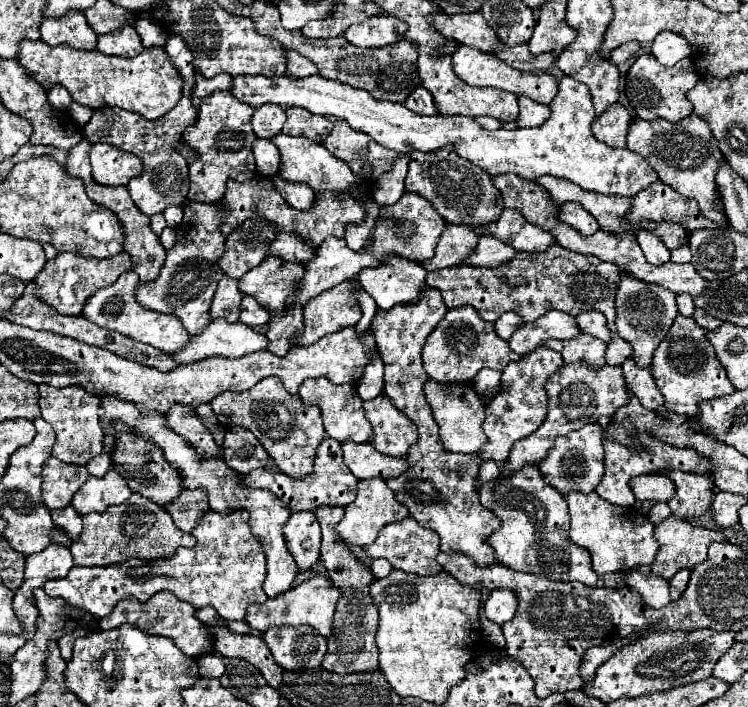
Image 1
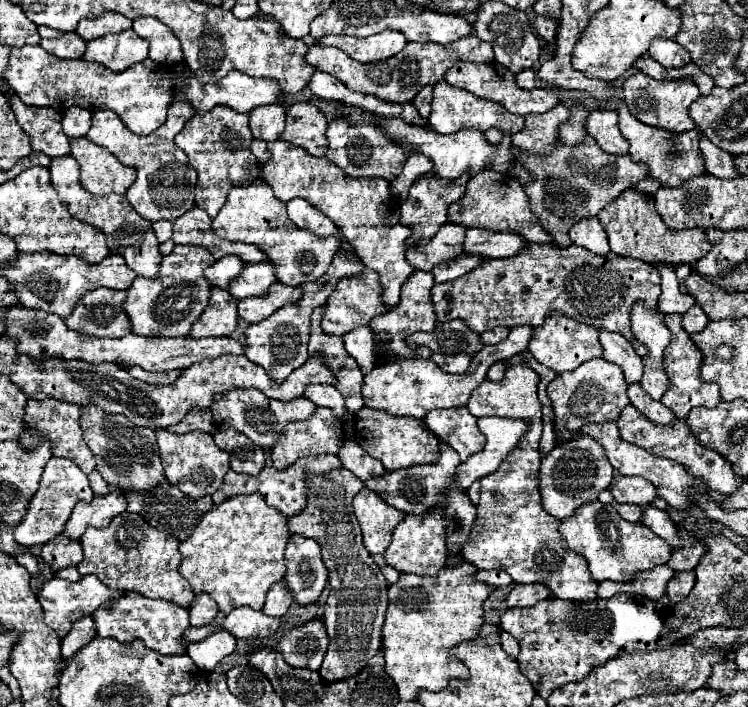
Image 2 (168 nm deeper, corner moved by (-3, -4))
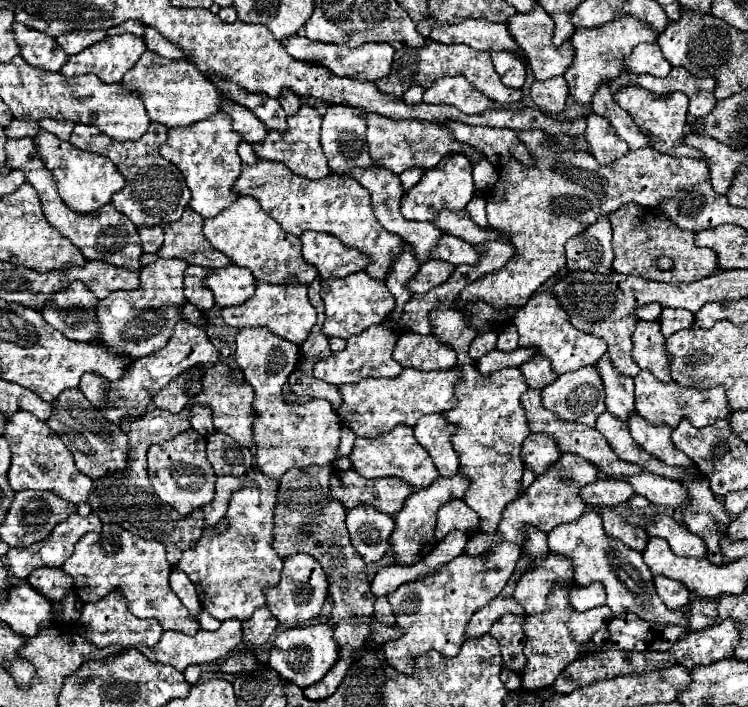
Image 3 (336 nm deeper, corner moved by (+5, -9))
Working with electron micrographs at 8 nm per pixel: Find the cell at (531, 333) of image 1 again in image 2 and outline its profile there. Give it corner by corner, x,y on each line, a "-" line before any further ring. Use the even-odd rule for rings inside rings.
532,326
512,328
504,342
494,344
494,346
484,346
478,354
474,354
464,376
442,372
430,358
428,360
406,358
406,360
396,360
396,362
376,366
372,372
364,376
364,382
362,382
364,406
374,408
374,410
386,410
388,414
394,414
394,416
412,416
418,420
424,418
434,408
466,406
472,390
478,388
482,380
486,378
488,368
498,360
508,360
512,358
512,354
520,354
522,350
526,350
530,338
532,338

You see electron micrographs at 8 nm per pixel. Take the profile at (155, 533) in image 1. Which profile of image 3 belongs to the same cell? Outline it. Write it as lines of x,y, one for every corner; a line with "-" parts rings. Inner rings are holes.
108,523
100,533
84,535
76,543
72,557
66,559
62,569
74,577
76,593
80,599
84,599
84,603
98,601
110,591
120,589
136,617
154,617
164,629
180,631
186,635
194,635
200,629
200,623
188,615
188,609
180,603
170,587
168,577
172,567
166,561
166,549
160,541
136,537
120,525

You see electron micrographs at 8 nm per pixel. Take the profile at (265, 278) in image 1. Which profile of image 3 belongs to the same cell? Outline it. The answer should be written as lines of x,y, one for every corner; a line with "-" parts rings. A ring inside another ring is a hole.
238,265
212,271
206,279
206,285
212,289
218,307
242,305
256,291
256,279
252,273
246,267

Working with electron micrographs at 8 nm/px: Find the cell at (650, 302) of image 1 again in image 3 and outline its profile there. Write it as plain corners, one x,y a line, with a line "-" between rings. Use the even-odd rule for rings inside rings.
640,371
634,377
636,383
636,411
648,419
650,423
668,423
670,427
676,427
680,423
682,417
690,419
692,425
696,427
706,427
716,419
724,419
730,415
730,411
726,409
726,395
724,395
724,387
714,387
714,389
706,389
706,391
698,391
694,387
680,387
674,381
672,383
660,383
650,371

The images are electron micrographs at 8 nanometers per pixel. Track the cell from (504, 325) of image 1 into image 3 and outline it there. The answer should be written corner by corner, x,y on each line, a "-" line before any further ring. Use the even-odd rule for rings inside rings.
488,331
488,333
478,333
470,345
470,357
472,359
480,359
482,355
494,351
496,347
496,333

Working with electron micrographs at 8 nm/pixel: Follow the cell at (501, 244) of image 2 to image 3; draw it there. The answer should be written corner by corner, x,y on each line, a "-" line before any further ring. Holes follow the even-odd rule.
444,235
444,239
440,239
440,247
436,247
436,255
432,255
434,259
442,259
448,261
452,265
476,265
480,261
480,253
476,251
474,245
456,239
452,235

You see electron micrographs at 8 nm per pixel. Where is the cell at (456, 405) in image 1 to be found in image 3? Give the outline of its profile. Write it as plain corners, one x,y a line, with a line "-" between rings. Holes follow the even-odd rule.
444,413
424,415
414,427
416,441
430,453
430,457
442,477
452,477
460,469
458,453
454,451
452,441
450,441
454,431
456,431
456,427
452,423
448,423

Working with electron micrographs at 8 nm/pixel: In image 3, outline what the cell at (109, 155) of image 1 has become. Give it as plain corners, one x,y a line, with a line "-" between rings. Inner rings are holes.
42,131
36,137
36,149
38,149
38,155
44,159
46,167
54,173
62,201
74,211
80,211
80,213
96,211
104,207
116,191
124,187
124,177
118,173
116,165
104,155
82,151
74,147
70,141
62,141
48,131

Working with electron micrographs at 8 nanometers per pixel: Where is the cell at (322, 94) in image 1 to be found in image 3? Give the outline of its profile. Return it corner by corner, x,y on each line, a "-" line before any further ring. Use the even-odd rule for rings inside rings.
146,51
138,59
138,63
124,75
122,83
128,89
138,91
144,99
150,119
166,127
188,127
196,121
202,121
220,113
224,103
232,103
232,99
226,93
222,93
208,77
196,71
192,63
184,59
164,59
150,51

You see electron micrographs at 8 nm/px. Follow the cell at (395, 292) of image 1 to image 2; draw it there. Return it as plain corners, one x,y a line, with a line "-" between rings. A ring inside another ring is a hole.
282,140
270,142
268,150
272,156
268,162
260,164
258,178
274,190
280,202
304,198
314,208
322,210
354,246
356,256
364,262
364,266
380,274
380,284
384,288
382,300
394,308
400,302
400,288
414,268
404,256
406,238
412,236
412,230
400,224
400,204
392,198
390,184
382,178
352,178
336,164
328,162
328,158
310,156
306,150

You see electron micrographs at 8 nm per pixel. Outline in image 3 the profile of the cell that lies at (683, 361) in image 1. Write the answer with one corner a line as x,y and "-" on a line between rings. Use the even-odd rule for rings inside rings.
642,321
636,325
636,331
632,335
634,349
632,357
642,369
650,369
660,381
670,383
670,365
672,357
666,351
666,339
660,331
658,321

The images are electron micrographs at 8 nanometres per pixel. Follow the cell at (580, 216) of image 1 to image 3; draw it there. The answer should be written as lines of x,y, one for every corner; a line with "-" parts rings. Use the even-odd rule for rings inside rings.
600,217
598,223
588,225
580,235
572,237
566,243
568,269
588,269
598,273
608,273
612,269
612,231
606,217

